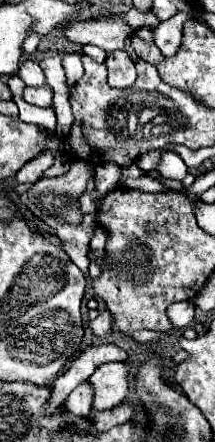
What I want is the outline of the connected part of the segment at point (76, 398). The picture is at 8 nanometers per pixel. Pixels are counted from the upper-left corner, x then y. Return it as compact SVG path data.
M83 381L67 397L65 407L67 407L67 411L71 411L75 415L85 415L87 417L89 411L91 411L91 403L93 403L93 387L89 385L89 381Z

